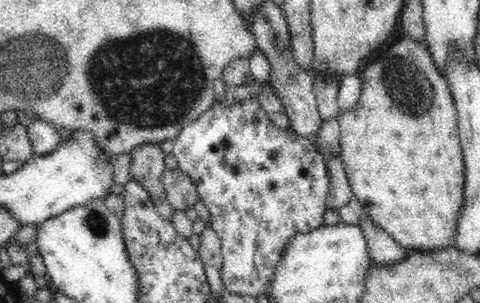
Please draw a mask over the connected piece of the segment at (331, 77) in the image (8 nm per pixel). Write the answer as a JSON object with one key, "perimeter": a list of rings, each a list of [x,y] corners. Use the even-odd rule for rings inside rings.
{"perimeter":[[[313,65],[307,70],[313,84],[314,96],[320,117],[322,117],[323,121],[338,117],[337,98],[341,90],[341,78],[344,74],[340,72],[321,72],[313,68]]]}

